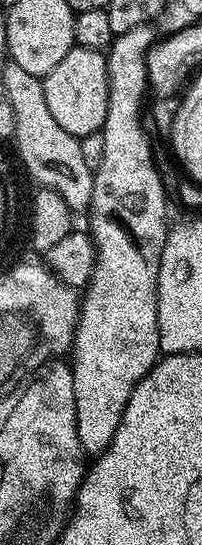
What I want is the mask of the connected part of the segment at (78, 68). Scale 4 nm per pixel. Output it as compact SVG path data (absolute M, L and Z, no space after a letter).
M74 47L63 55L63 59L43 78L47 108L71 136L78 139L100 133L104 127L104 116L107 114L108 75L106 54L99 49L82 49Z

